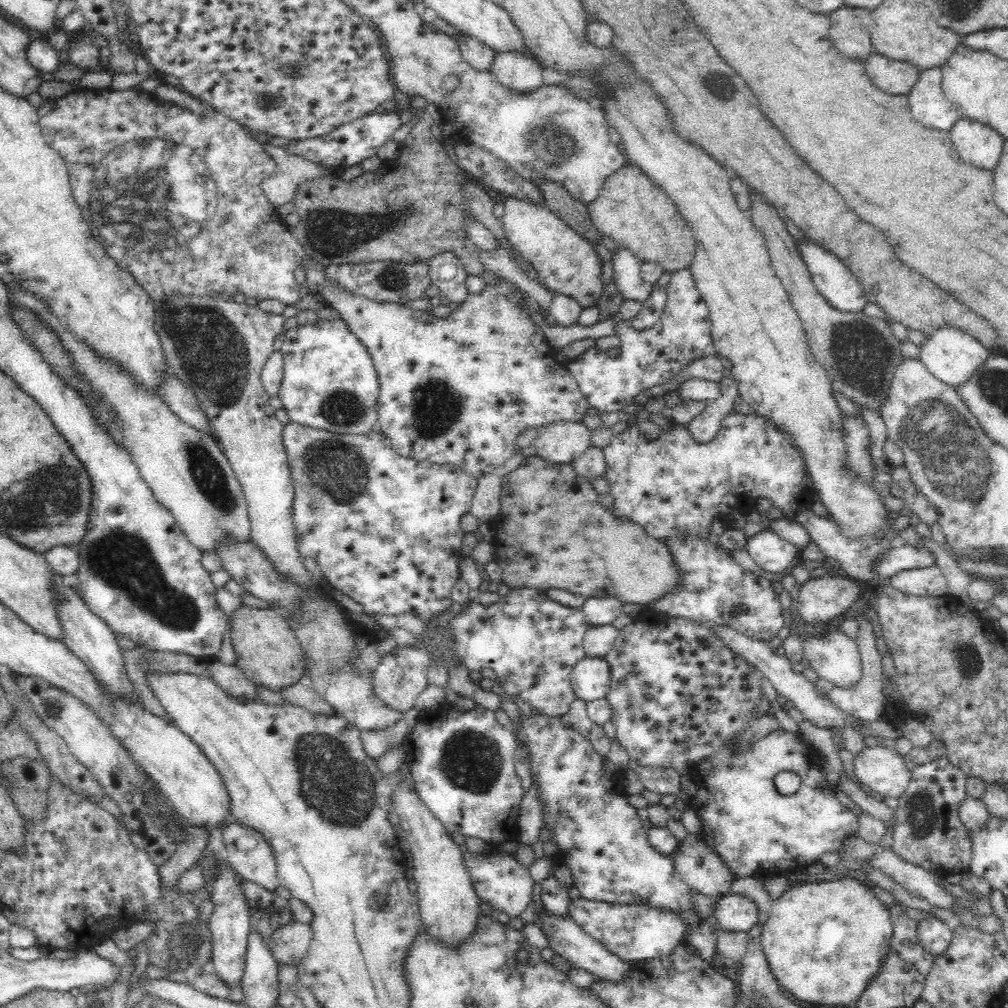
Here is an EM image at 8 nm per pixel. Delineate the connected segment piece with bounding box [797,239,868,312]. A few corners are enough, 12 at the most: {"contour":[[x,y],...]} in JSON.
{"contour":[[812,239],[797,242],[817,292],[841,312],[868,303],[852,271]]}

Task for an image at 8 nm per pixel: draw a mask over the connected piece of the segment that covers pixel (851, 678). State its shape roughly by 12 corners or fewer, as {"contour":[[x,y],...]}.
{"contour":[[841,629],[810,636],[804,659],[837,692],[863,676],[856,641]]}

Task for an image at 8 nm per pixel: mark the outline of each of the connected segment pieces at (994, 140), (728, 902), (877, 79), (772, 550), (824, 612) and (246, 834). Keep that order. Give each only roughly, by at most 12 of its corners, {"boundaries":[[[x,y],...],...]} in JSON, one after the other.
{"boundaries":[[[960,117],[949,135],[966,164],[989,171],[1005,138]],[[721,895],[713,916],[725,931],[746,932],[758,922],[744,895]],[[872,52],[861,61],[872,84],[907,95],[921,70]],[[770,529],[745,544],[762,571],[784,572],[800,550]],[[810,577],[796,610],[830,622],[860,598],[850,577]],[[232,814],[225,860],[243,880],[274,892],[272,846]]]}

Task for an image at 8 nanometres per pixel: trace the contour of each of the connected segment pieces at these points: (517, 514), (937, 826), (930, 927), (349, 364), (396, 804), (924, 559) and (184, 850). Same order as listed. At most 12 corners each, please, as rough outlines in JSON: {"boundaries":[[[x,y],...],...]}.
{"boundaries":[[[570,463],[501,480],[512,588],[648,607],[678,563]],[[916,766],[894,809],[894,854],[959,884],[967,775]],[[933,914],[917,922],[919,944],[934,957],[946,952],[952,926]],[[344,320],[284,331],[290,421],[369,434],[379,378]],[[412,776],[393,795],[422,927],[445,946],[476,928],[463,848]],[[892,547],[876,564],[878,577],[936,564],[926,547]],[[186,823],[185,840],[158,867],[161,890],[172,890],[182,872],[202,857],[208,827]]]}

